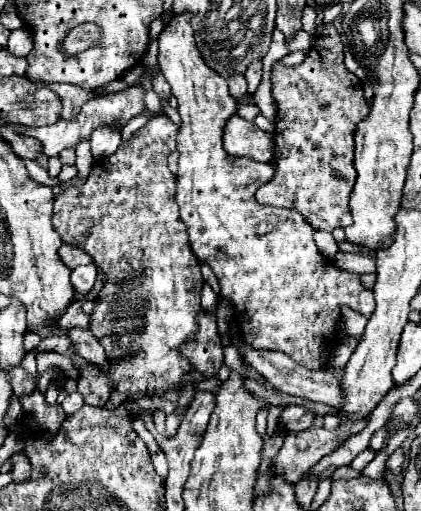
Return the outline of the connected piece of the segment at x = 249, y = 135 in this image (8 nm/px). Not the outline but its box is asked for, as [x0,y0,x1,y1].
[223,115,275,163]

